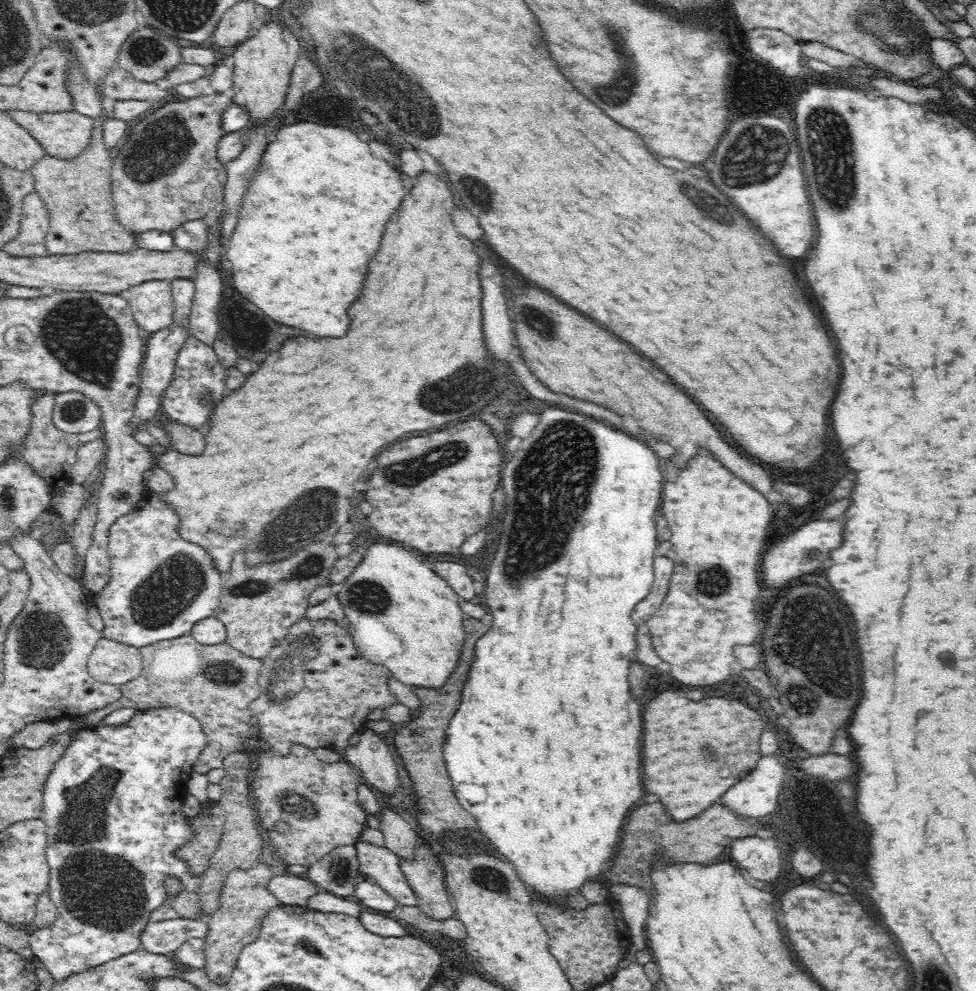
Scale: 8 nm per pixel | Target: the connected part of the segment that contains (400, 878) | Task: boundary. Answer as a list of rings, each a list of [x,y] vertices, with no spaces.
[[[358,839],[355,844],[358,849],[361,872],[371,877],[396,902],[407,907],[417,906],[418,899],[412,887],[408,884],[400,868],[399,856],[385,846],[374,846]]]

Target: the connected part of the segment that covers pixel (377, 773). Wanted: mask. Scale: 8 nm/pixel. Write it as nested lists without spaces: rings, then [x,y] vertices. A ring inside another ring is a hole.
[[[366,729],[361,732],[356,745],[348,744],[348,748],[340,754],[342,760],[360,769],[363,778],[384,794],[394,794],[400,787],[398,770],[394,763],[394,756],[385,742]]]

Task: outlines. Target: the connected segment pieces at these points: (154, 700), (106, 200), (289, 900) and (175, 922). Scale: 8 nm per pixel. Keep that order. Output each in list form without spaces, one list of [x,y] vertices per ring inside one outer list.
[[[168,639],[144,646],[140,651],[144,660],[141,675],[120,687],[120,700],[112,702],[104,709],[89,713],[88,724],[83,726],[86,729],[98,726],[114,710],[124,708],[133,708],[134,710],[155,708],[157,710],[157,707],[175,707],[178,710],[186,711],[187,714],[194,715],[201,723],[207,736],[206,746],[193,764],[193,771],[207,774],[214,768],[223,768],[222,760],[228,750],[236,748],[236,745],[242,750],[244,742],[256,733],[256,729],[252,728],[248,722],[253,716],[252,711],[250,711],[251,702],[262,695],[259,680],[260,666],[263,666],[263,662],[260,659],[244,655],[242,651],[235,650],[228,642],[208,646],[197,640]]]
[[[106,101],[104,105],[107,110],[102,117],[95,119],[92,142],[82,154],[73,159],[59,159],[45,154],[30,171],[35,182],[35,193],[42,198],[49,214],[50,232],[46,236],[45,245],[52,255],[77,255],[92,251],[124,253],[138,247],[136,234],[121,224],[112,199],[112,156],[108,152],[111,148],[103,141],[105,122],[112,117],[112,101]]]
[[[292,872],[273,876],[267,884],[268,890],[284,905],[306,906],[307,900],[321,889],[318,885]]]
[[[172,919],[149,922],[141,935],[141,948],[152,954],[174,956],[174,952],[189,938],[205,938],[208,921],[196,919]]]

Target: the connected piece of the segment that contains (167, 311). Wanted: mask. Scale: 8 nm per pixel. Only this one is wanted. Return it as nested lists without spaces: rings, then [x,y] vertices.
[[[152,279],[131,286],[122,296],[129,303],[145,342],[152,333],[168,328],[173,323],[174,296],[170,281]]]

